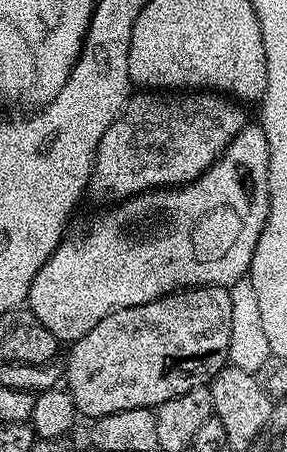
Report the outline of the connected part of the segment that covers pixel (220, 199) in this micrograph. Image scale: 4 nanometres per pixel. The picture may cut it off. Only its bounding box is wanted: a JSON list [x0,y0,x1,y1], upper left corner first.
[28,135,270,343]

